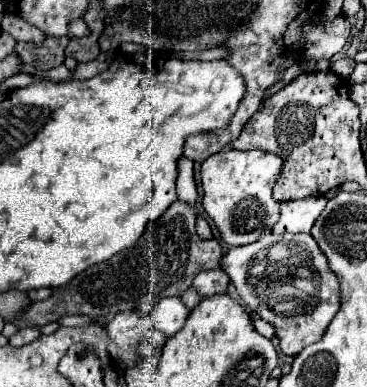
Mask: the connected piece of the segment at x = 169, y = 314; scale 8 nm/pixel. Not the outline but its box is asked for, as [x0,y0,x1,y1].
[149,297,189,337]

